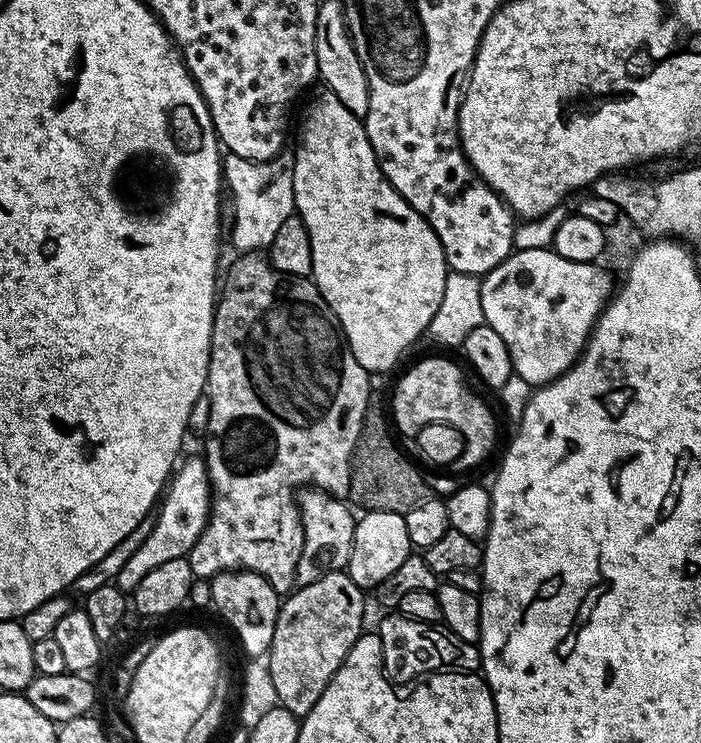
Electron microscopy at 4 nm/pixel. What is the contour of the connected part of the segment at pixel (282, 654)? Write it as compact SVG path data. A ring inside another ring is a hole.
M341 570L327 572L322 578L318 578L318 582L299 585L281 603L277 624L274 626L273 642L268 650L270 673L277 690L279 707L290 710L290 714L294 714L297 718L303 718L306 714L310 714L310 710L314 710L314 702L322 698L322 690L326 690L326 686L342 666L346 654L350 654L354 642L365 631L364 596L365 589L358 587L348 577L347 571Z

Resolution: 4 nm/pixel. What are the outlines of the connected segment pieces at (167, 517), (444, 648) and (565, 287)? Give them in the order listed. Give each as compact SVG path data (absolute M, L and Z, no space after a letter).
M200 458L188 460L183 464L184 461L175 469L159 501L154 530L150 530L150 538L146 538L146 542L142 542L142 546L138 546L137 552L127 560L126 566L118 570L114 583L126 594L135 592L138 582L142 582L142 578L146 578L150 570L162 566L162 562L185 559L207 526L212 506L212 486L208 482L208 468Z
M384 614L380 620L378 635L384 651L384 674L396 678L400 668L408 672L471 672L481 671L480 649L475 644L458 638L449 628L434 624L414 622L399 614Z
M551 247L524 248L521 252L520 249L513 251L511 256L481 279L484 323L502 337L502 342L506 342L506 350L510 350L512 370L517 377L521 376L531 386L551 384L569 372L572 365L580 359L600 313L614 295L612 276L600 266L596 262L587 264L562 258Z

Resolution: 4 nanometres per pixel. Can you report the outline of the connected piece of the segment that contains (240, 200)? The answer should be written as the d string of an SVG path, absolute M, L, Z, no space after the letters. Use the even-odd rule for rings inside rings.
M225 153L221 161L221 173L225 187L234 193L234 228L232 244L236 252L263 251L272 244L275 234L286 218L295 213L296 203L292 186L292 169L284 167L281 172L279 161L255 162L240 159Z

